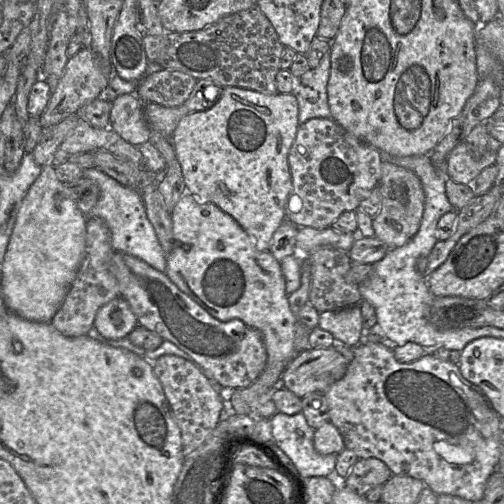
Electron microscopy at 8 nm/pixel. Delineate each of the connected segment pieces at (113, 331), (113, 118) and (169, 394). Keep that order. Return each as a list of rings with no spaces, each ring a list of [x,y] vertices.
[[[122,296],[100,307],[93,324],[103,337],[111,340],[126,338],[137,325],[137,317]]]
[[[128,93],[114,100],[110,112],[110,128],[136,147],[149,142],[151,129],[145,120],[143,107],[135,93]]]
[[[171,354],[151,362],[181,434],[184,457],[210,436],[224,414],[224,402],[210,380],[190,361]]]

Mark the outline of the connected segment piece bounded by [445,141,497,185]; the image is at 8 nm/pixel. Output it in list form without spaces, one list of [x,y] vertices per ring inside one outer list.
[[[460,142],[447,157],[445,177],[460,184],[472,185],[486,167],[496,163],[496,158],[497,152],[491,150],[487,150],[480,158],[475,158],[465,142]]]

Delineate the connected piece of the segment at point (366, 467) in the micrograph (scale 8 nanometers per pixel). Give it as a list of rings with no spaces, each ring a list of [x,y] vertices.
[[[377,458],[358,459],[352,466],[344,485],[359,496],[365,496],[377,486],[383,486],[392,476],[391,470]]]

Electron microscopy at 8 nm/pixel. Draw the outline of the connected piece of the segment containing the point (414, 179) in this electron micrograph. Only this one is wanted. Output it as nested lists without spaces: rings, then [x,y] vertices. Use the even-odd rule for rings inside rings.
[[[383,161],[378,184],[381,194],[379,212],[372,218],[374,236],[388,249],[403,246],[418,231],[424,210],[425,194],[420,178],[412,171]]]

